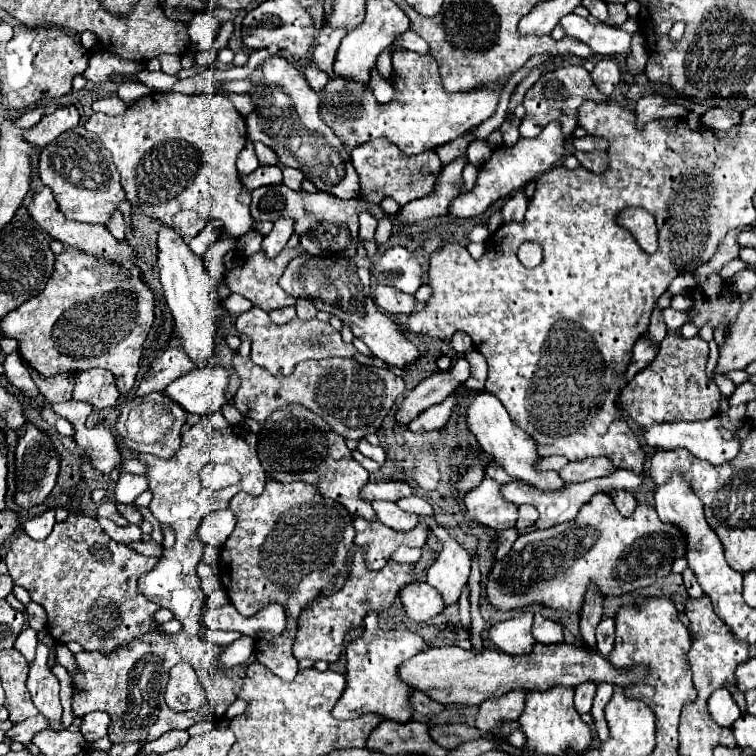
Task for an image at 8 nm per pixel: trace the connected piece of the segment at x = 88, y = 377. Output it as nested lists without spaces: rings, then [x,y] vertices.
[[[89,369],[75,375],[75,389],[73,399],[85,401],[93,405],[93,409],[113,407],[119,399],[119,391],[115,387],[113,375],[105,369]]]

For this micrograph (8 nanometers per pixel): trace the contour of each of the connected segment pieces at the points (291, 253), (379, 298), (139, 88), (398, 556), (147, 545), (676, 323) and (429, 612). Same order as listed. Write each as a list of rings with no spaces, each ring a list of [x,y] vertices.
[[[297,245],[297,247],[293,247],[293,249],[291,249],[291,247],[285,247],[285,249],[281,251],[281,255],[277,255],[277,259],[265,259],[263,253],[257,253],[257,255],[253,255],[253,257],[245,259],[245,261],[241,263],[241,267],[237,267],[235,271],[231,271],[231,273],[227,275],[227,279],[225,279],[225,283],[227,283],[227,287],[229,287],[233,293],[243,295],[245,299],[249,299],[253,305],[257,305],[257,307],[263,309],[263,311],[273,311],[273,309],[281,309],[281,307],[285,307],[285,305],[293,305],[293,303],[295,303],[295,297],[291,297],[291,295],[287,295],[283,289],[279,289],[277,281],[279,281],[279,277],[283,275],[287,263],[289,263],[295,255],[301,255],[301,253],[303,253],[303,247],[301,247],[301,245]]]
[[[379,285],[375,289],[375,303],[389,315],[399,315],[399,313],[409,315],[417,309],[417,301],[413,295],[405,295],[395,287],[385,287],[385,285]]]
[[[121,83],[121,85],[117,87],[117,97],[119,97],[121,101],[125,101],[127,105],[135,103],[137,99],[145,97],[147,93],[151,93],[151,91],[149,91],[145,85],[141,85],[141,83]]]
[[[401,545],[391,557],[393,557],[397,563],[417,563],[417,559],[421,557],[421,549],[419,549],[419,547]]]
[[[153,539],[133,541],[133,543],[127,543],[127,547],[131,547],[133,551],[137,551],[141,555],[147,555],[147,557],[161,557],[161,553],[163,553],[163,547],[159,543],[155,543]]]
[[[667,307],[667,309],[665,309],[665,323],[667,323],[667,329],[669,329],[669,331],[675,331],[675,329],[679,329],[683,323],[687,323],[687,313],[677,311],[677,309],[673,309],[673,307]]]
[[[409,583],[401,589],[401,603],[407,613],[417,623],[429,621],[441,613],[441,595],[433,591],[427,583]]]

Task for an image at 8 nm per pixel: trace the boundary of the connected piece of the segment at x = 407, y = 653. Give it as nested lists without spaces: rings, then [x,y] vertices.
[[[369,612],[364,619],[365,635],[347,645],[347,673],[345,673],[345,691],[331,715],[335,719],[357,719],[365,713],[375,713],[385,721],[405,723],[413,717],[409,709],[407,695],[413,691],[397,679],[397,667],[409,657],[425,649],[425,643],[419,635],[411,631],[383,631],[378,626],[378,613]]]

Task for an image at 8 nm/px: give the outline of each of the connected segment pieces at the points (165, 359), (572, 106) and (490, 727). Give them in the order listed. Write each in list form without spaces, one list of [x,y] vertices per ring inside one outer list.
[[[173,337],[151,363],[149,375],[141,379],[135,395],[145,397],[153,391],[163,391],[169,385],[169,381],[181,377],[185,371],[191,371],[193,367],[195,365],[191,363],[191,359],[187,359],[187,355],[181,351],[177,339]]]
[[[561,65],[551,73],[545,73],[539,77],[539,81],[525,93],[525,117],[521,121],[521,137],[535,137],[539,135],[547,123],[551,121],[559,121],[563,127],[565,137],[571,137],[571,133],[577,127],[577,111],[585,101],[595,101],[595,103],[603,103],[607,101],[607,97],[603,93],[597,91],[597,87],[593,85],[587,69],[577,67],[577,65]]]
[[[511,691],[497,699],[489,699],[479,705],[475,727],[483,733],[493,733],[501,723],[517,721],[523,713],[525,691]]]

